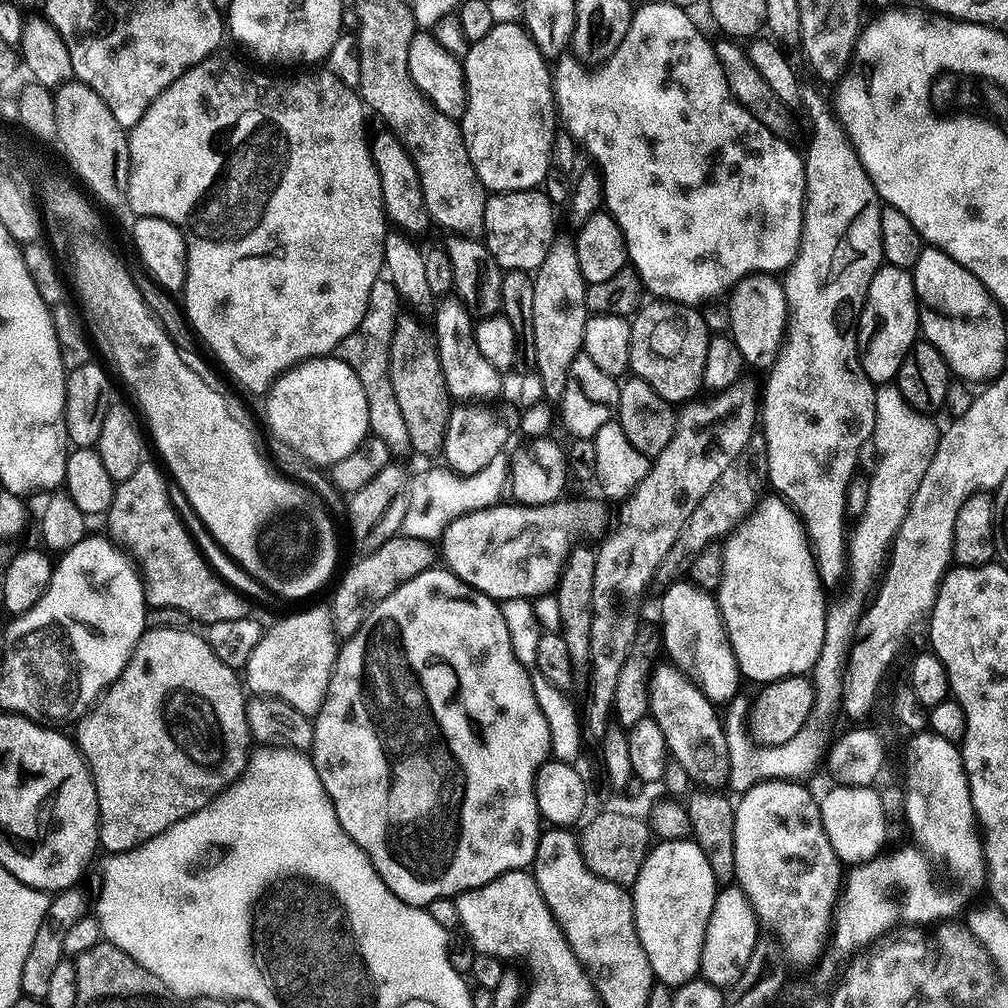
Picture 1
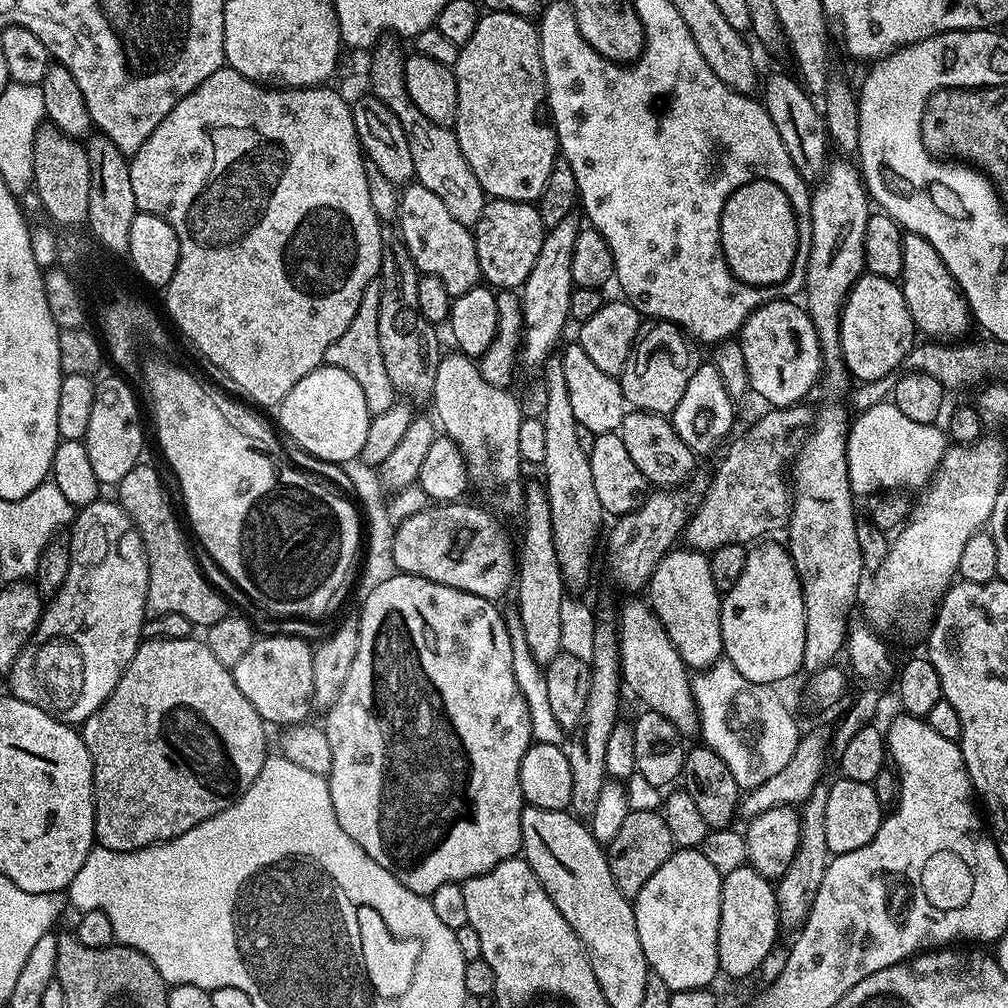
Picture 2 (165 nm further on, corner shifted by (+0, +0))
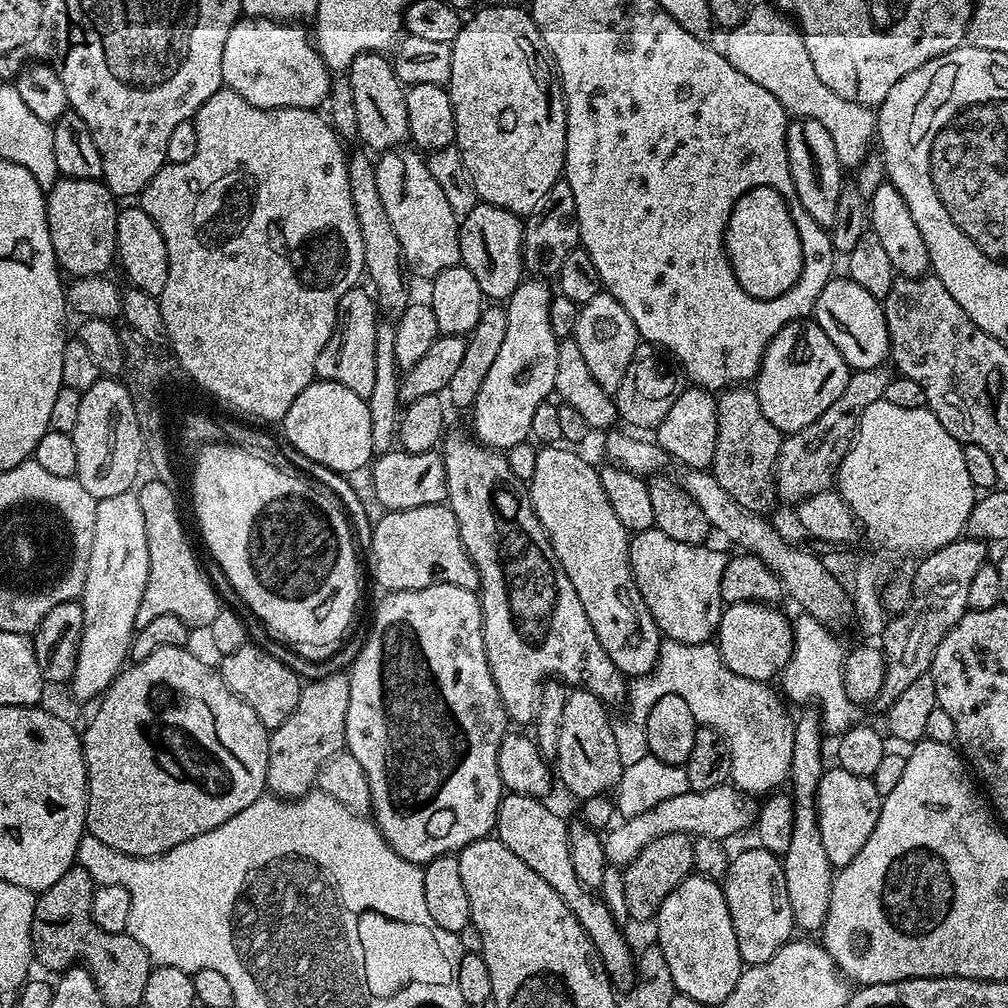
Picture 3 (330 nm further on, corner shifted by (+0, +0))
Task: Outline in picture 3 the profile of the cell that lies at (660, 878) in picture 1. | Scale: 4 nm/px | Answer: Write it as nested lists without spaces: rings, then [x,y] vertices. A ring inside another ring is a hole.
[[[699,874],[684,879],[677,888],[670,890],[656,912],[655,943],[660,945],[662,954],[666,954],[666,962],[670,965],[670,974],[674,977],[674,986],[681,996],[695,998],[697,1002],[706,1002],[710,1006],[720,1006],[738,986],[738,978],[742,971],[742,961],[738,954],[738,938],[734,938],[734,922],[730,922],[730,914],[726,906],[723,887],[717,881]]]

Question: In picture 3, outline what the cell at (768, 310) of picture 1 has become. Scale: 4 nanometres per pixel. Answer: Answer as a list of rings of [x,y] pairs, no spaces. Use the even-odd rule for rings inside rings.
[[[805,318],[782,326],[782,330],[774,334],[756,372],[754,391],[762,414],[766,414],[782,434],[791,434],[822,418],[822,414],[842,398],[849,375],[847,362],[838,354],[838,346],[826,338],[826,330],[819,328],[815,319]]]

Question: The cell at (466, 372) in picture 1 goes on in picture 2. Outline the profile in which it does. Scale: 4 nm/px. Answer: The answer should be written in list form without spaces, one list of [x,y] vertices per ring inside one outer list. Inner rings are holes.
[[[452,350],[449,356],[448,353],[441,355],[438,374],[434,374],[434,390],[430,401],[431,407],[436,407],[434,416],[443,435],[451,438],[462,450],[471,487],[477,488],[481,498],[485,500],[481,501],[501,517],[512,516],[516,511],[517,515],[524,506],[524,484],[520,480],[522,461],[518,454],[518,426],[522,417],[519,399],[515,395],[511,396],[512,394],[509,389],[486,382],[486,378],[482,378],[480,373],[479,363],[473,357],[466,356],[459,350]]]

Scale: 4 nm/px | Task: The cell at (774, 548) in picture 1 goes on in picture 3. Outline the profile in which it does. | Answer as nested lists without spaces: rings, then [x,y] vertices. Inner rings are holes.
[[[742,602],[725,607],[720,615],[718,647],[726,666],[730,666],[734,674],[768,682],[771,676],[779,677],[783,673],[792,656],[793,625],[778,609],[763,602]]]

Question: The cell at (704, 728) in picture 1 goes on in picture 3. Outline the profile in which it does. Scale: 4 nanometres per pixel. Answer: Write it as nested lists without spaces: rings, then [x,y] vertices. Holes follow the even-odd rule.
[[[544,446],[537,451],[538,463],[530,482],[532,505],[562,570],[566,570],[566,578],[570,578],[570,586],[574,586],[574,594],[578,594],[578,602],[582,602],[582,610],[586,610],[586,618],[590,618],[598,642],[602,642],[602,650],[625,677],[646,676],[656,664],[662,633],[634,582],[628,553],[630,533],[618,522],[610,498],[602,490],[597,465],[587,464],[576,452],[568,446]]]

